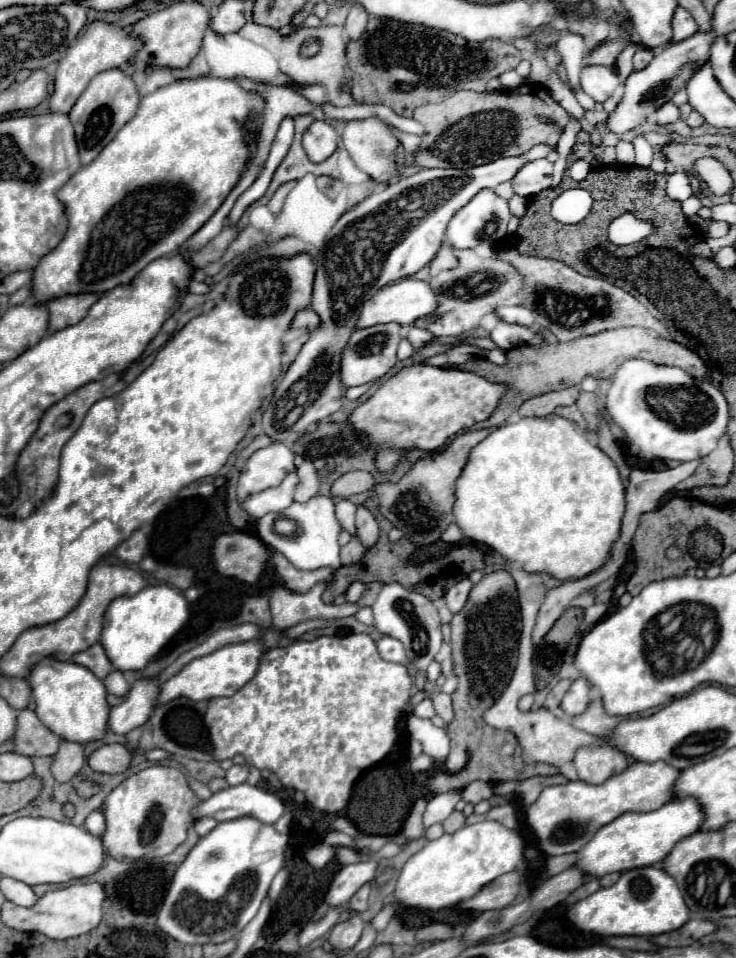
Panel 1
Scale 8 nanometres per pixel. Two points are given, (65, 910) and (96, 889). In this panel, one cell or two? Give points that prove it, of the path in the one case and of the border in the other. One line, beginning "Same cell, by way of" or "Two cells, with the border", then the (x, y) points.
Same cell, by way of (80, 895)

